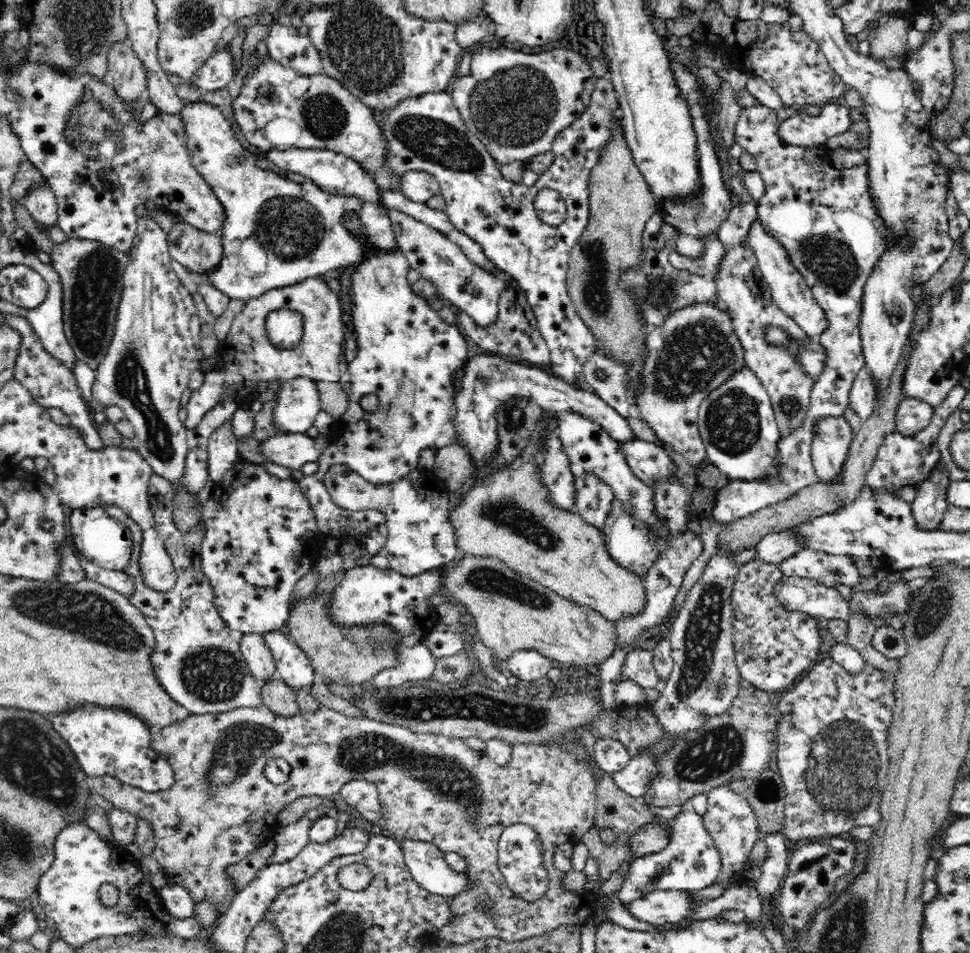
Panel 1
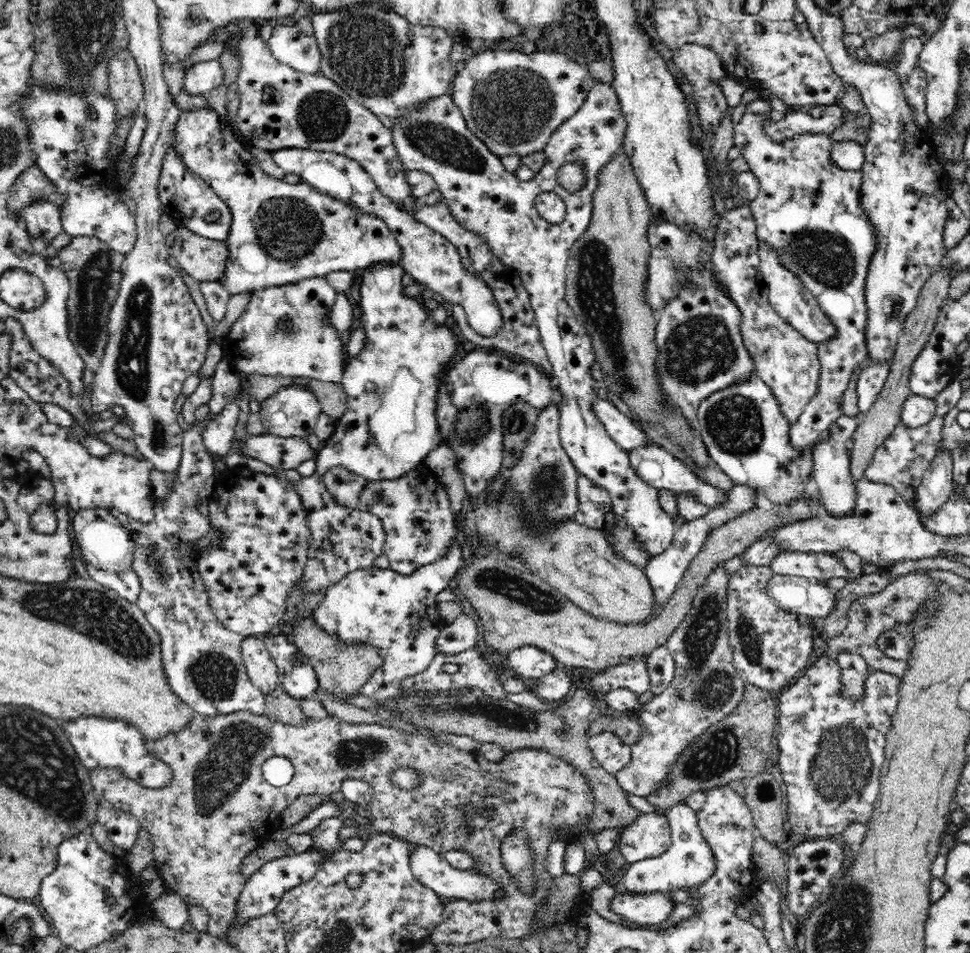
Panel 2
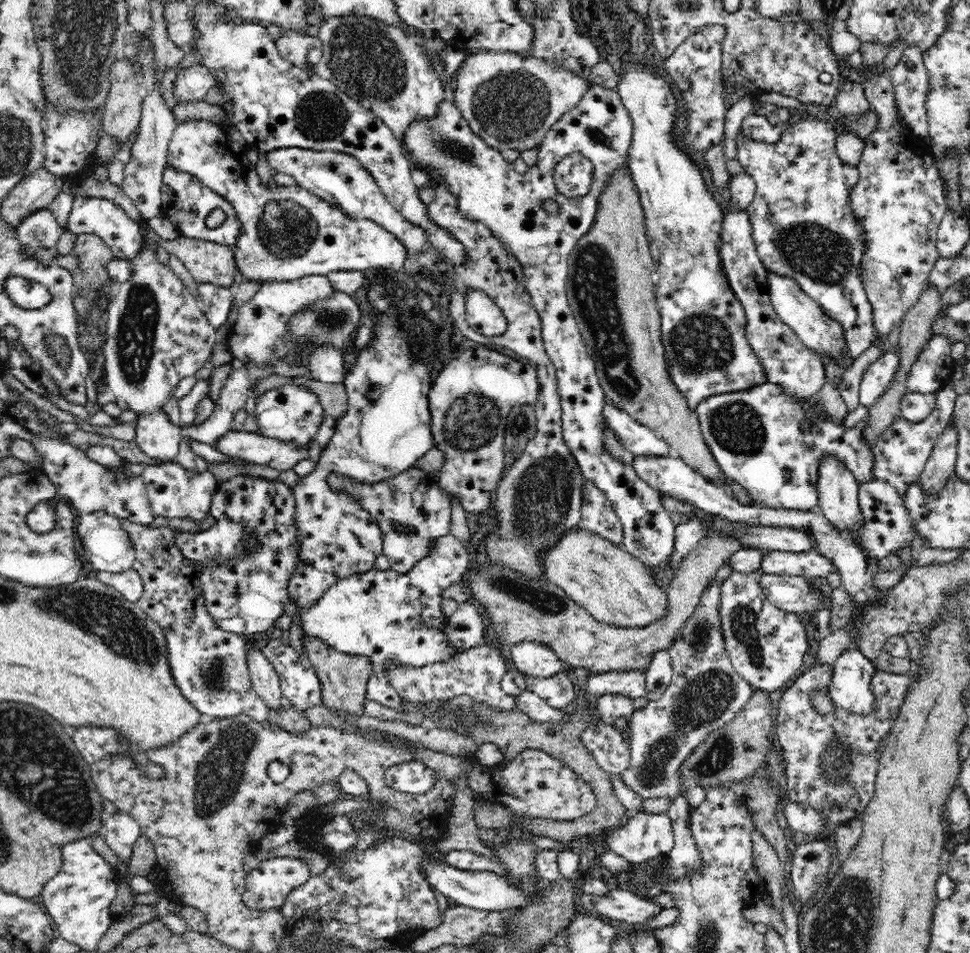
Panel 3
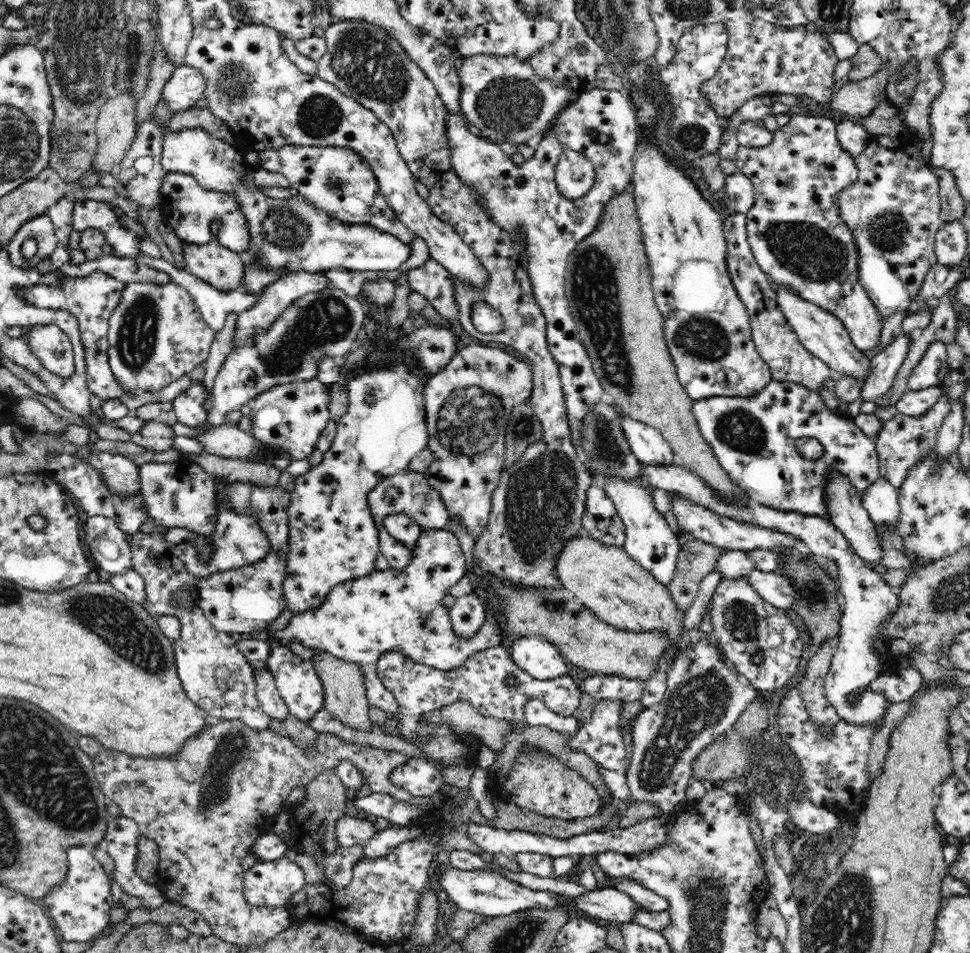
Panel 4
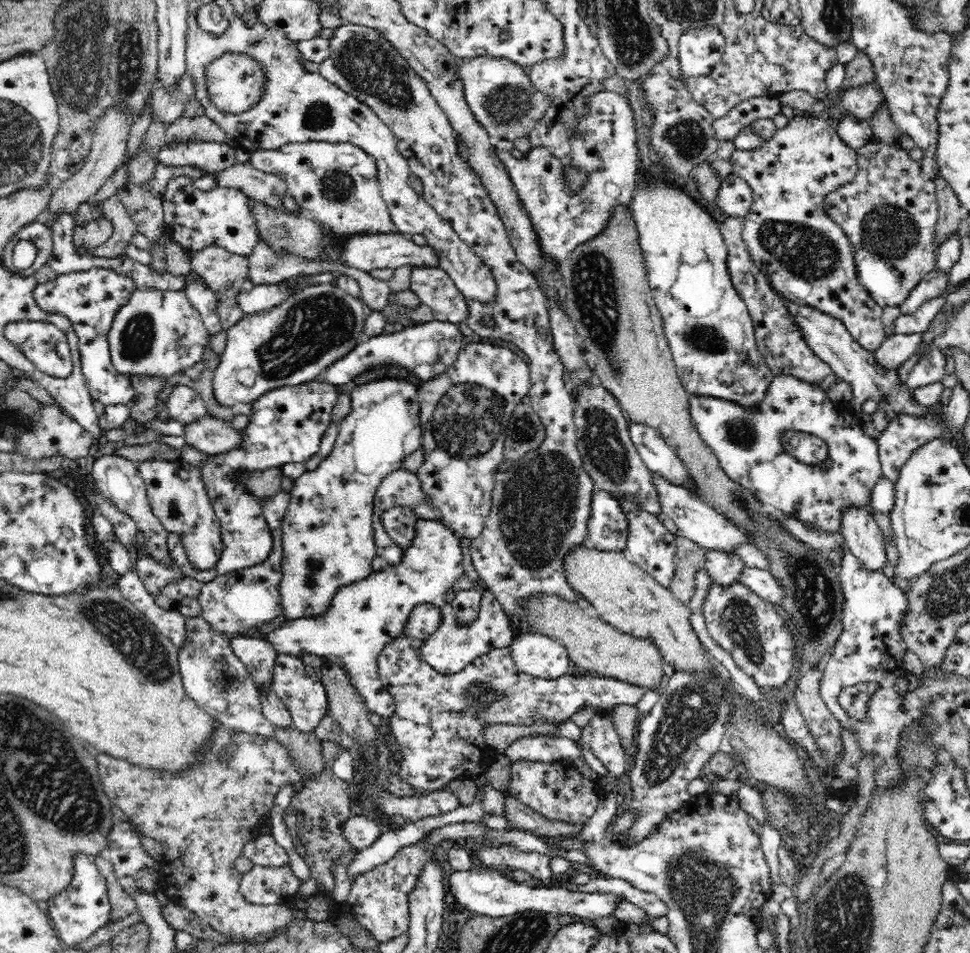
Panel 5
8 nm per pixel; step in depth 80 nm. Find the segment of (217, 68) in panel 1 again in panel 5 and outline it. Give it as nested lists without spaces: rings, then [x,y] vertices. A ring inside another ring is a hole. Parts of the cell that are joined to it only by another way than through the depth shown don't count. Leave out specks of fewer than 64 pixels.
[[[186,72],[181,79],[171,88],[156,87],[151,96],[152,122],[163,122],[168,126],[184,114],[184,104],[194,98],[196,92],[196,81],[190,73]]]

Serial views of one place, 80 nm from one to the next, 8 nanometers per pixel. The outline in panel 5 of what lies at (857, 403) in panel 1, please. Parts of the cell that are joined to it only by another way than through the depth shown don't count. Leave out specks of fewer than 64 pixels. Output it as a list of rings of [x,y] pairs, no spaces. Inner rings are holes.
[[[923,333],[896,334],[887,337],[875,351],[875,361],[886,370],[897,370],[922,346]]]

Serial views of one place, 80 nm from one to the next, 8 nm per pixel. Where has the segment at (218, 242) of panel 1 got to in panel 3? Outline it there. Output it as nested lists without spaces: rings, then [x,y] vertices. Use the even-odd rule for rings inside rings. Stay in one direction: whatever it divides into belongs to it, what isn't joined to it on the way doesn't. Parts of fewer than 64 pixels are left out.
[[[140,226],[143,241],[156,241],[159,246],[165,248],[169,254],[174,254],[180,262],[192,274],[196,282],[214,283],[216,286],[228,287],[236,282],[237,264],[234,259],[234,249],[231,246],[221,245],[212,241],[200,241],[179,234],[175,239],[160,238],[152,228]]]

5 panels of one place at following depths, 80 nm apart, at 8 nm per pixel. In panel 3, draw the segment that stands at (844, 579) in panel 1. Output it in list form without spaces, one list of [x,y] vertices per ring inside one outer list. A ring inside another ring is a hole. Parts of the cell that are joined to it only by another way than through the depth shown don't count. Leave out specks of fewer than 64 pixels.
[[[810,550],[800,553],[762,552],[760,569],[768,574],[826,578],[836,568],[829,558],[822,556],[818,551]]]

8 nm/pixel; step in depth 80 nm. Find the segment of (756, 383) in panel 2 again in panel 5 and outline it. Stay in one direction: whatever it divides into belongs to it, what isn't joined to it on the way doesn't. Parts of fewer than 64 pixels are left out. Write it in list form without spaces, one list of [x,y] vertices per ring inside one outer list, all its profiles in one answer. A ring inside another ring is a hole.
[[[778,375],[770,382],[760,404],[752,408],[722,398],[692,394],[690,414],[696,430],[732,481],[750,490],[764,505],[796,517],[819,533],[840,533],[841,518],[845,517],[846,510],[868,505],[874,486],[883,477],[876,439],[870,438],[863,430],[859,412],[847,407],[842,401],[831,400],[820,384],[802,382],[802,379],[790,375]],[[784,430],[797,430],[821,438],[827,446],[826,460],[819,465],[806,465],[792,458],[782,448],[780,438]]]

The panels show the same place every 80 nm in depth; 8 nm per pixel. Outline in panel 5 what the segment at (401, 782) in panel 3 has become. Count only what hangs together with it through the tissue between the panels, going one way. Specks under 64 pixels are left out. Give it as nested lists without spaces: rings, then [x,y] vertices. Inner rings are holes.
[[[419,605],[410,614],[402,636],[386,644],[377,658],[377,671],[381,683],[394,697],[395,711],[390,717],[392,736],[400,750],[396,773],[401,779],[411,785],[416,791],[415,796],[442,789],[451,780],[460,776],[474,776],[488,770],[492,760],[497,756],[494,748],[490,746],[489,737],[484,730],[494,724],[502,725],[530,725],[540,724],[535,722],[538,718],[545,718],[548,723],[557,724],[567,721],[576,714],[584,704],[606,712],[617,704],[635,705],[645,694],[645,690],[636,685],[610,677],[576,678],[576,676],[560,676],[555,679],[536,678],[531,674],[522,672],[514,662],[509,647],[490,650],[483,654],[475,664],[465,666],[460,672],[445,675],[431,664],[419,657],[421,642],[434,636],[442,620],[440,609],[433,605]]]

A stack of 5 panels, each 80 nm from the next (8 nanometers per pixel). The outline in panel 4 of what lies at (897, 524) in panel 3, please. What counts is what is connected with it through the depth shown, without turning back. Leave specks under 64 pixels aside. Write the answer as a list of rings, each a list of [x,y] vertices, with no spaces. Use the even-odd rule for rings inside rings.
[[[880,478],[866,490],[862,505],[873,519],[874,527],[882,537],[882,528],[888,526],[897,533],[895,518],[899,514],[899,490],[884,478]]]

